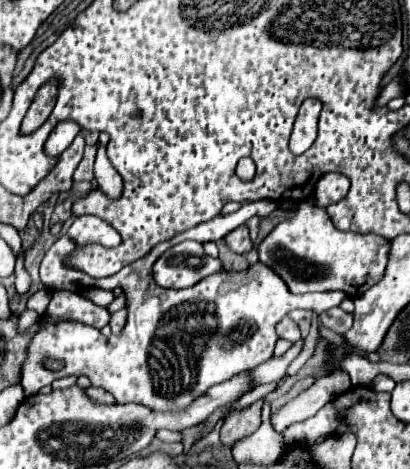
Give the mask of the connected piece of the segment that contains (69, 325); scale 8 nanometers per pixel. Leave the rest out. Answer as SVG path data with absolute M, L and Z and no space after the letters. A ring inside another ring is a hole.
M83 215L77 217L69 231L59 237L45 253L45 259L41 263L41 283L53 291L51 303L45 313L49 313L53 319L77 321L51 323L47 315L41 315L37 323L39 333L35 333L35 337L29 341L21 371L21 385L27 397L39 393L41 387L51 385L55 379L69 375L87 375L93 387L109 391L117 403L141 403L155 411L183 411L215 383L231 379L231 375L253 369L271 359L277 341L275 327L291 309L305 307L323 313L347 299L343 291L293 295L283 279L260 261L245 271L227 271L223 268L199 281L195 287L189 287L187 291L159 287L153 279L153 273L147 273L147 263L143 263L143 258L137 259L129 267L123 267L115 275L93 279L81 271L65 267L65 259L75 249L89 243L115 247L121 243L121 236L101 219ZM87 287L123 287L129 311L123 335L103 337L99 329L109 325L109 309L95 305L79 291L67 291ZM51 359L63 361L63 369L47 369L45 361Z

